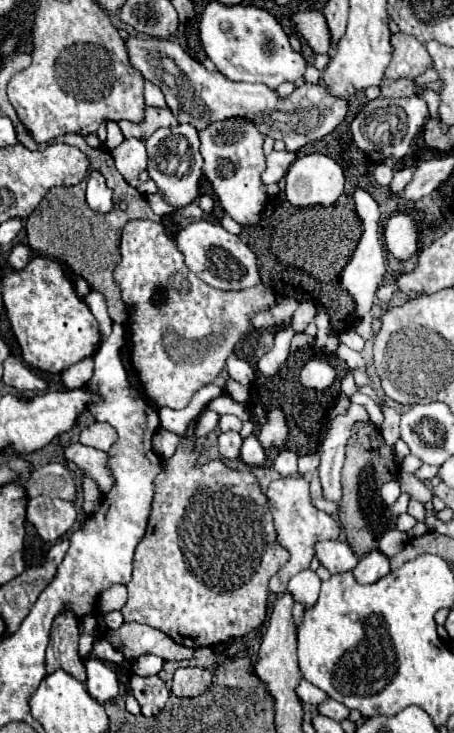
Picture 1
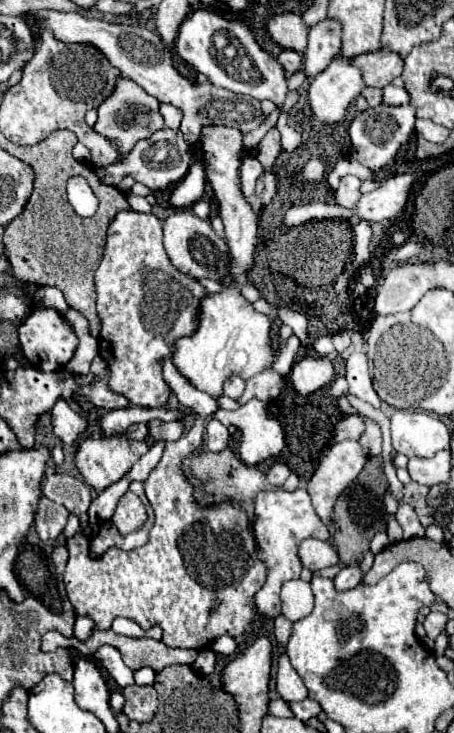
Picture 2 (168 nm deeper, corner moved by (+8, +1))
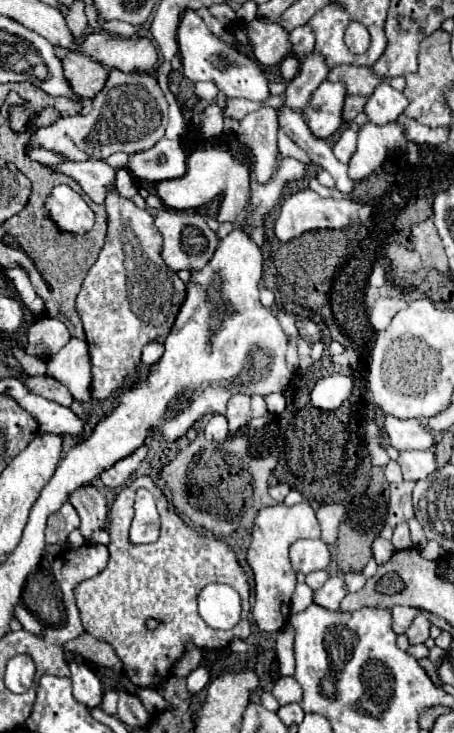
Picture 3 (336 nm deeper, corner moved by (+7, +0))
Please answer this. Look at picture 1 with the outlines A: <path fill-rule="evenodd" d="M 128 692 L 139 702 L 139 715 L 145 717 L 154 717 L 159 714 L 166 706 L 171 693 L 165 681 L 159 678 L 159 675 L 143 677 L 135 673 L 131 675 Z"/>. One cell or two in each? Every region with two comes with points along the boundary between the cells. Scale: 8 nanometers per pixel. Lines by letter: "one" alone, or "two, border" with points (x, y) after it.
A: one

